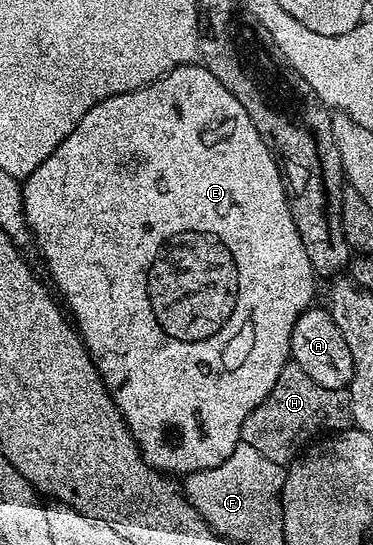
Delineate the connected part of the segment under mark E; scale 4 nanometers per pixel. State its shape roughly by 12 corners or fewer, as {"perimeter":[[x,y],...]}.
{"perimeter":[[203,64],[22,182],[146,464],[218,468],[318,275]]}

